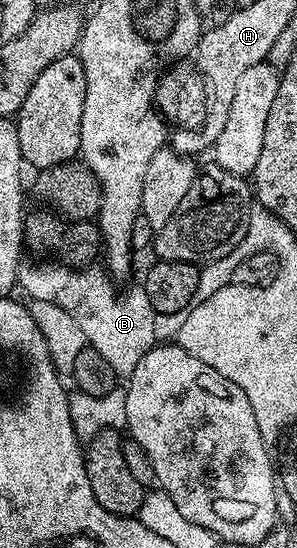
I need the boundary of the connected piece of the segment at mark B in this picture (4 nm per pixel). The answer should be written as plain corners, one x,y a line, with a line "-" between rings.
62,262
50,263
24,263
19,270
18,287
24,288
32,301
55,303
65,310
81,326
90,348
97,350
97,354
113,366
116,377
130,378
133,370
137,370
137,362
141,362
141,358
157,344
157,313
149,302
149,294
145,294
143,287
135,286
118,296
116,281
102,267
73,268

